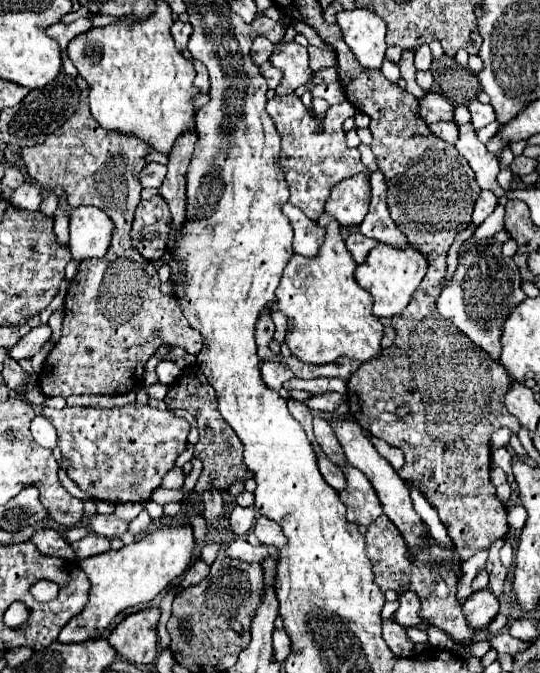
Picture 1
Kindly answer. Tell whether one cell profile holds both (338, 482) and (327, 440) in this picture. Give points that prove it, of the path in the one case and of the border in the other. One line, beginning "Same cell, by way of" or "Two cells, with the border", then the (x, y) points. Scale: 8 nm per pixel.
Two cells, with the border (316, 442), (321, 446), (323, 453), (325, 453), (325, 455), (333, 463), (335, 463), (335, 465), (341, 467)

